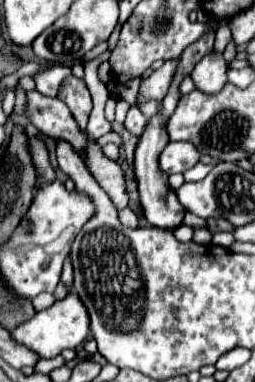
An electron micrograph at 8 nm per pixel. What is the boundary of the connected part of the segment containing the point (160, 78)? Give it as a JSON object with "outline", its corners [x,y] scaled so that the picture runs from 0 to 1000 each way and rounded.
{"outline":[[[655,157],[624,183],[592,188],[561,215],[553,215],[537,249],[541,267],[616,262],[631,267],[663,236],[663,220],[686,194],[686,157]]]}

